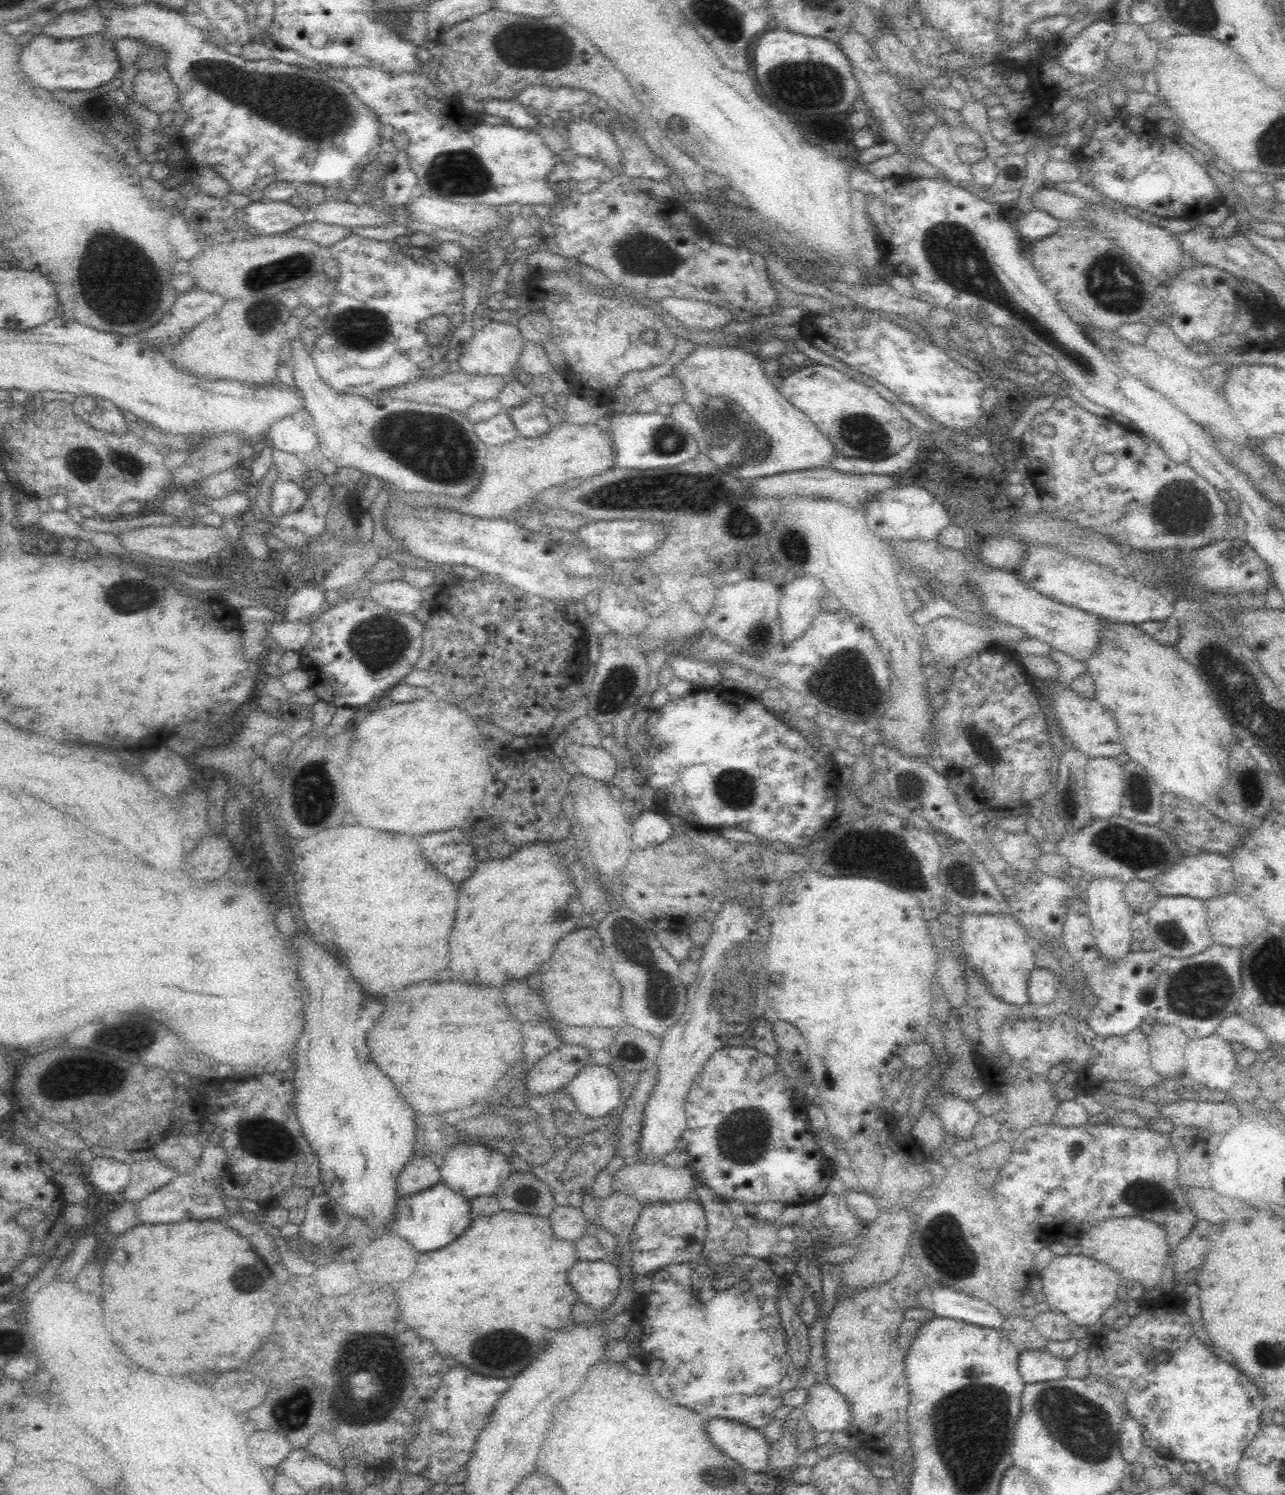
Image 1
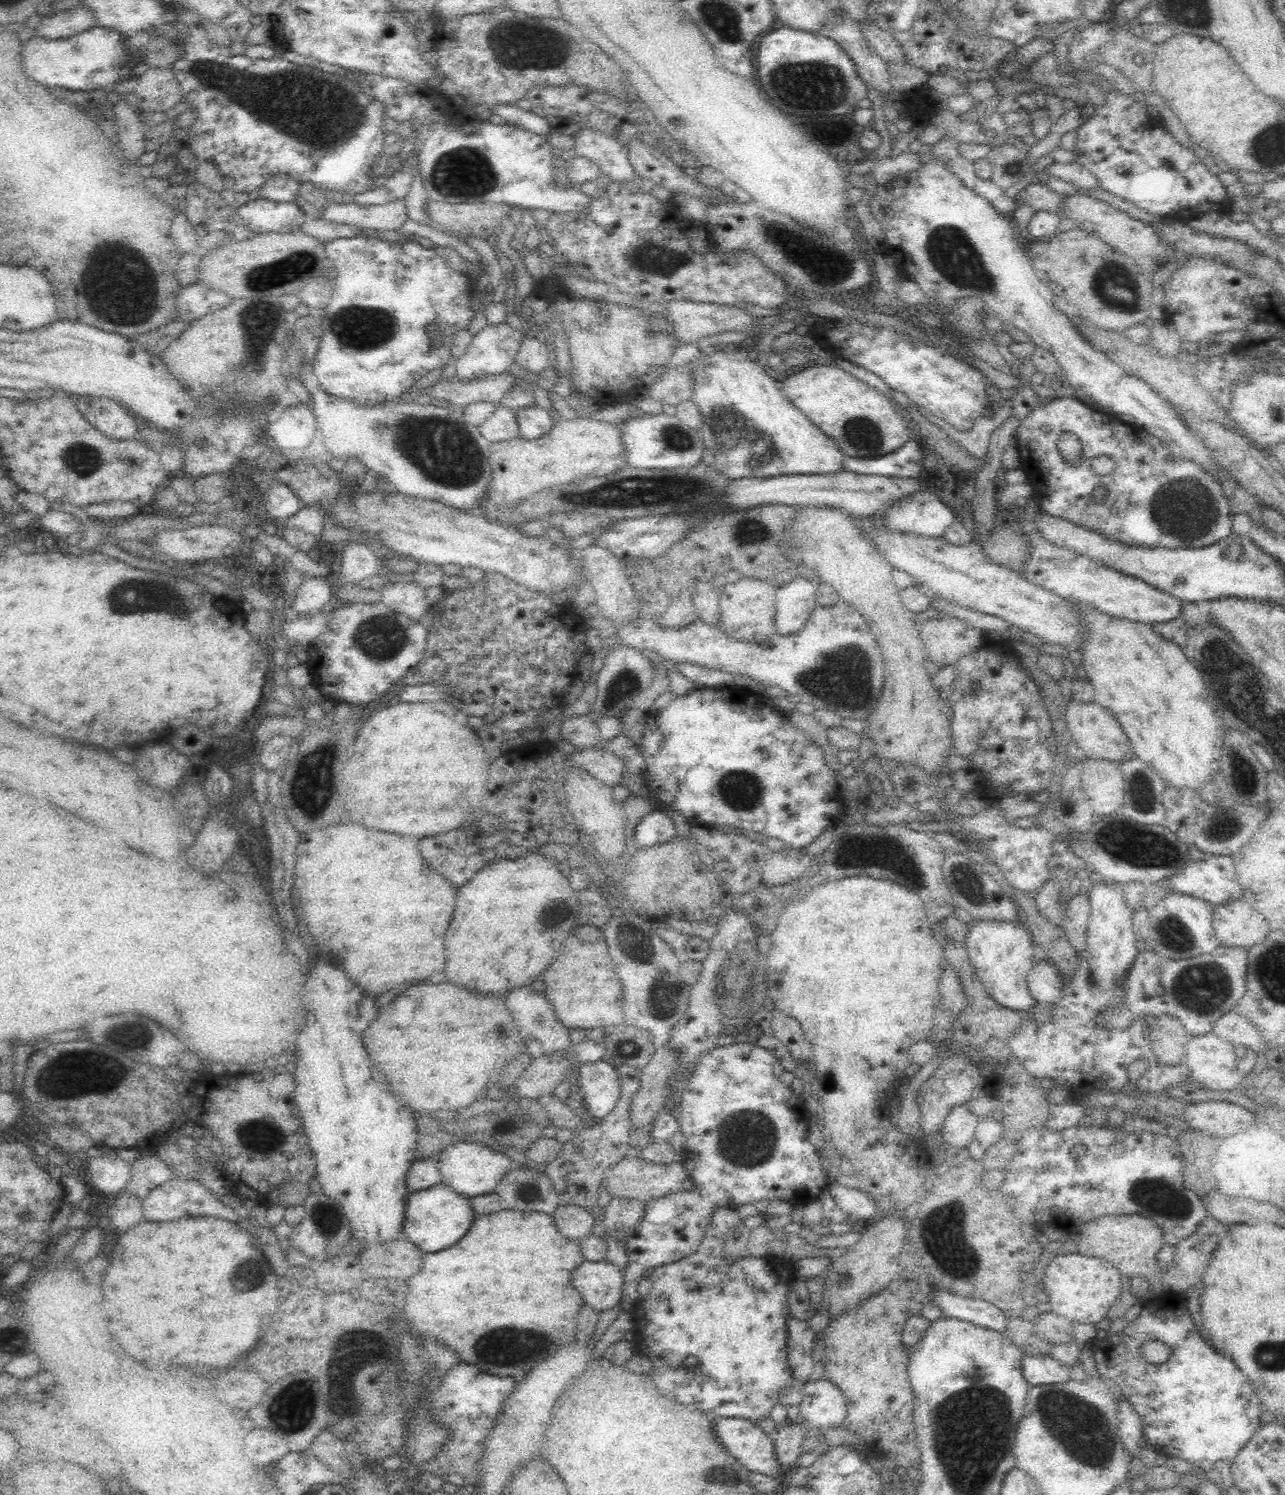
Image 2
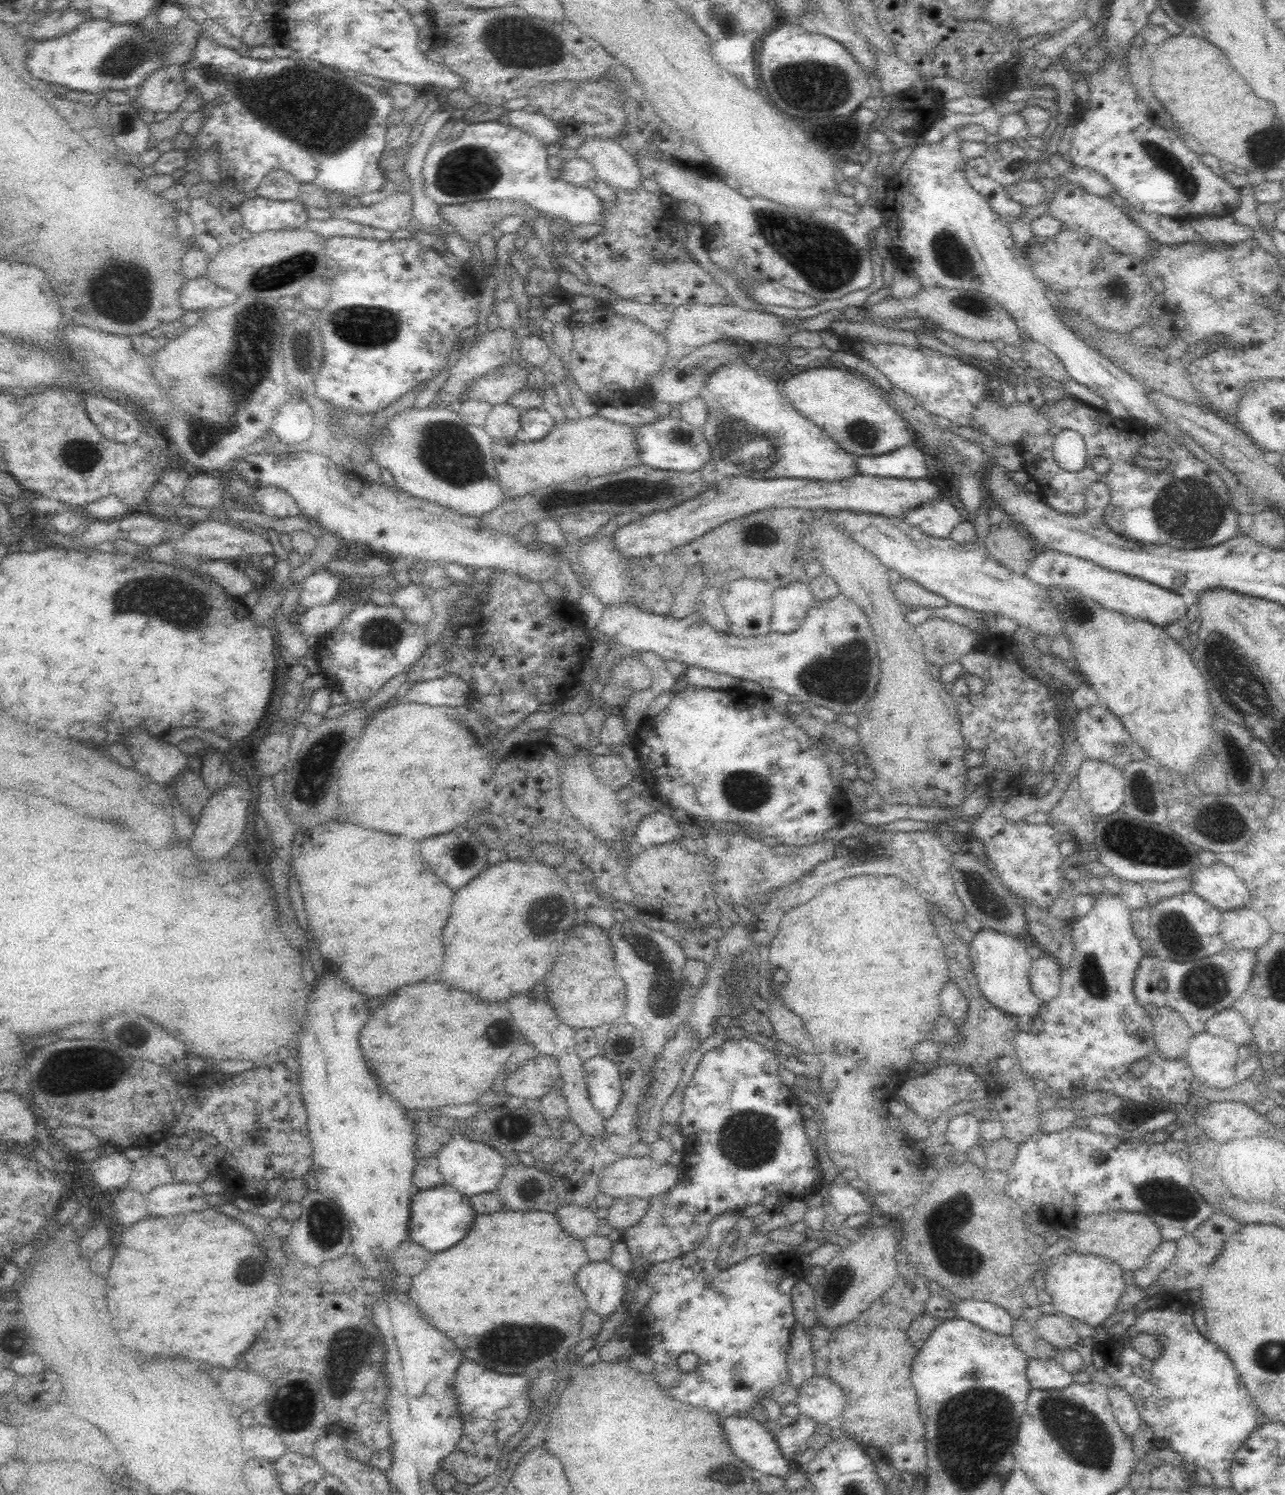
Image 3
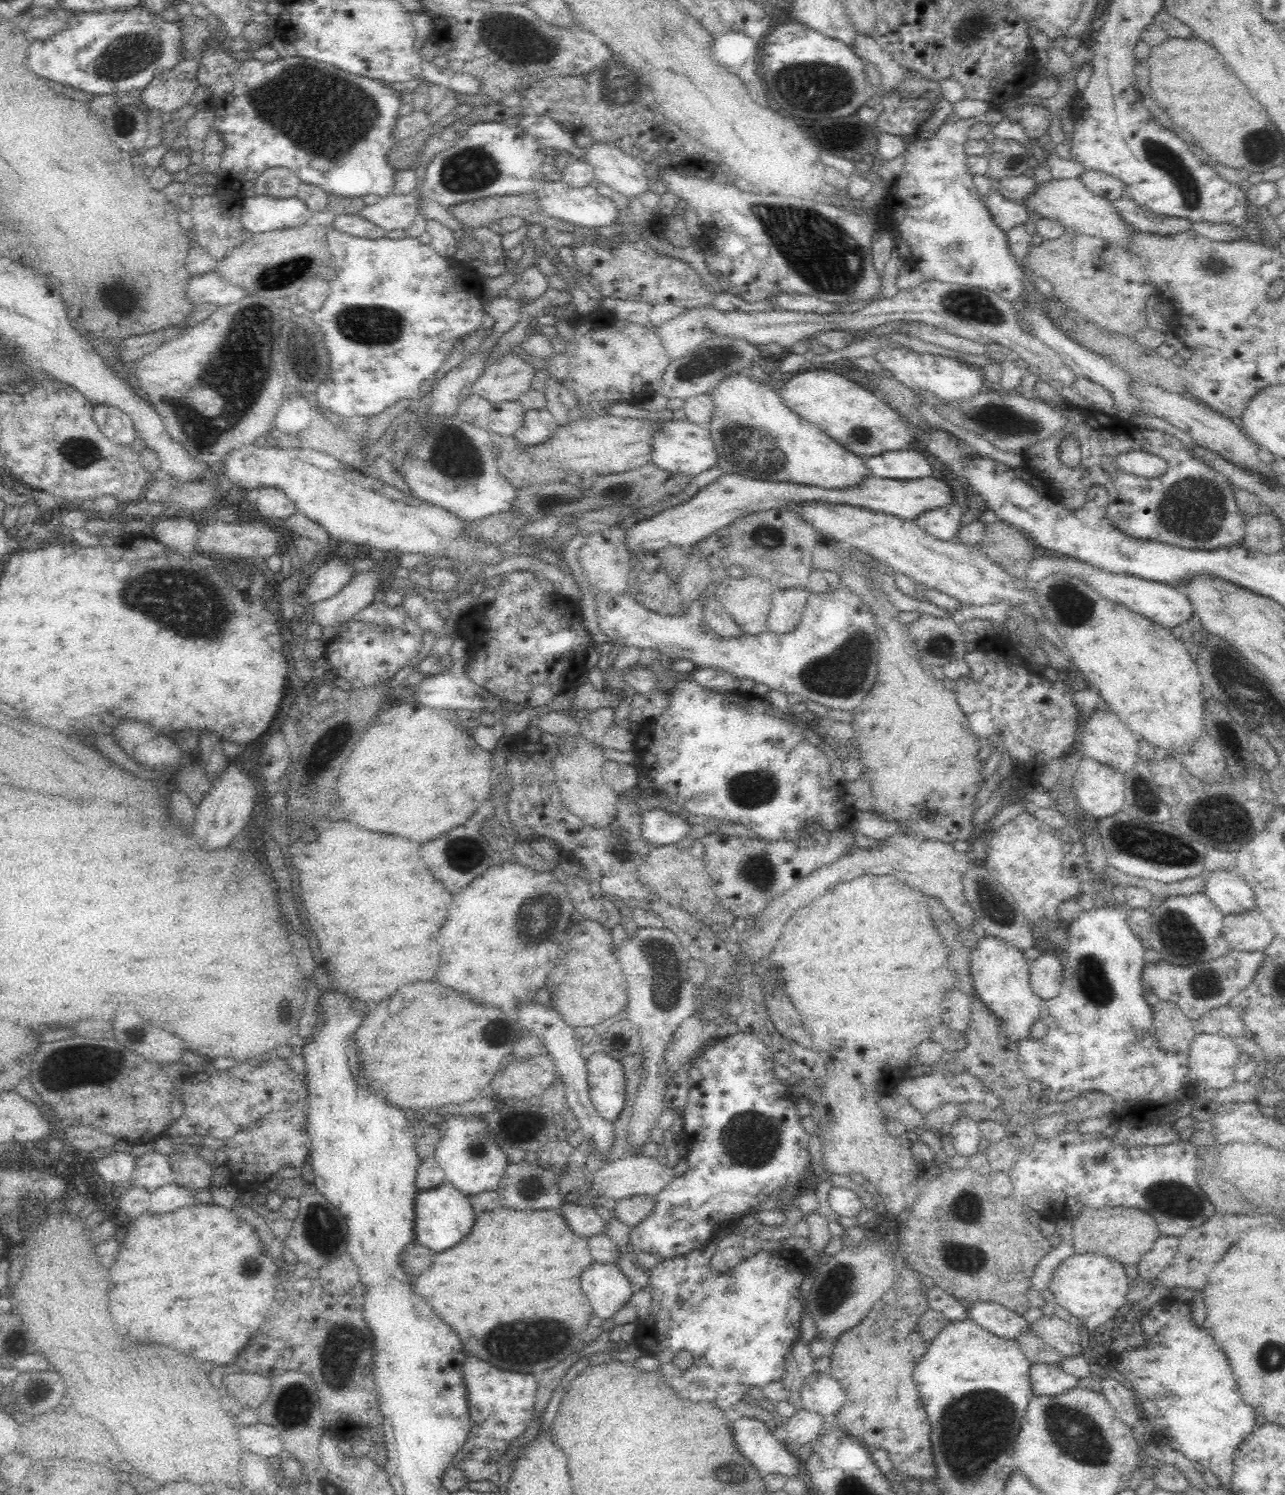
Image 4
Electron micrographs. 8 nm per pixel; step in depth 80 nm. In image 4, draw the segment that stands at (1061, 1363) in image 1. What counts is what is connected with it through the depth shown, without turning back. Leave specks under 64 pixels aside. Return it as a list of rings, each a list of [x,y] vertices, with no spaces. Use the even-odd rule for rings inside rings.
[[[1031,1363],[1029,1377],[1032,1390],[1037,1396],[1064,1394],[1078,1384],[1077,1378],[1058,1364]]]

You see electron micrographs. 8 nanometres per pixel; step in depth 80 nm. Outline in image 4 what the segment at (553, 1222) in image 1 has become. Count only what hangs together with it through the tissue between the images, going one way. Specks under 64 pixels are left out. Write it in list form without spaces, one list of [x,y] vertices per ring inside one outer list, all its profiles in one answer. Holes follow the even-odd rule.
[[[564,1202],[558,1209],[558,1213],[564,1217],[564,1221],[574,1231],[574,1234],[582,1238],[598,1235],[604,1228],[604,1219],[596,1213],[592,1202]]]

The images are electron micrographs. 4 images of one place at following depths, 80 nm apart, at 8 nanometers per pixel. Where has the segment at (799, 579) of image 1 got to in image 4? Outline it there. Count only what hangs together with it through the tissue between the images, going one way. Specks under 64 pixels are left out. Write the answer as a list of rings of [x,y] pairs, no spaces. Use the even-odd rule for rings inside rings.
[[[804,587],[774,591],[767,630],[782,634],[794,630],[803,619],[804,607],[810,595]]]

